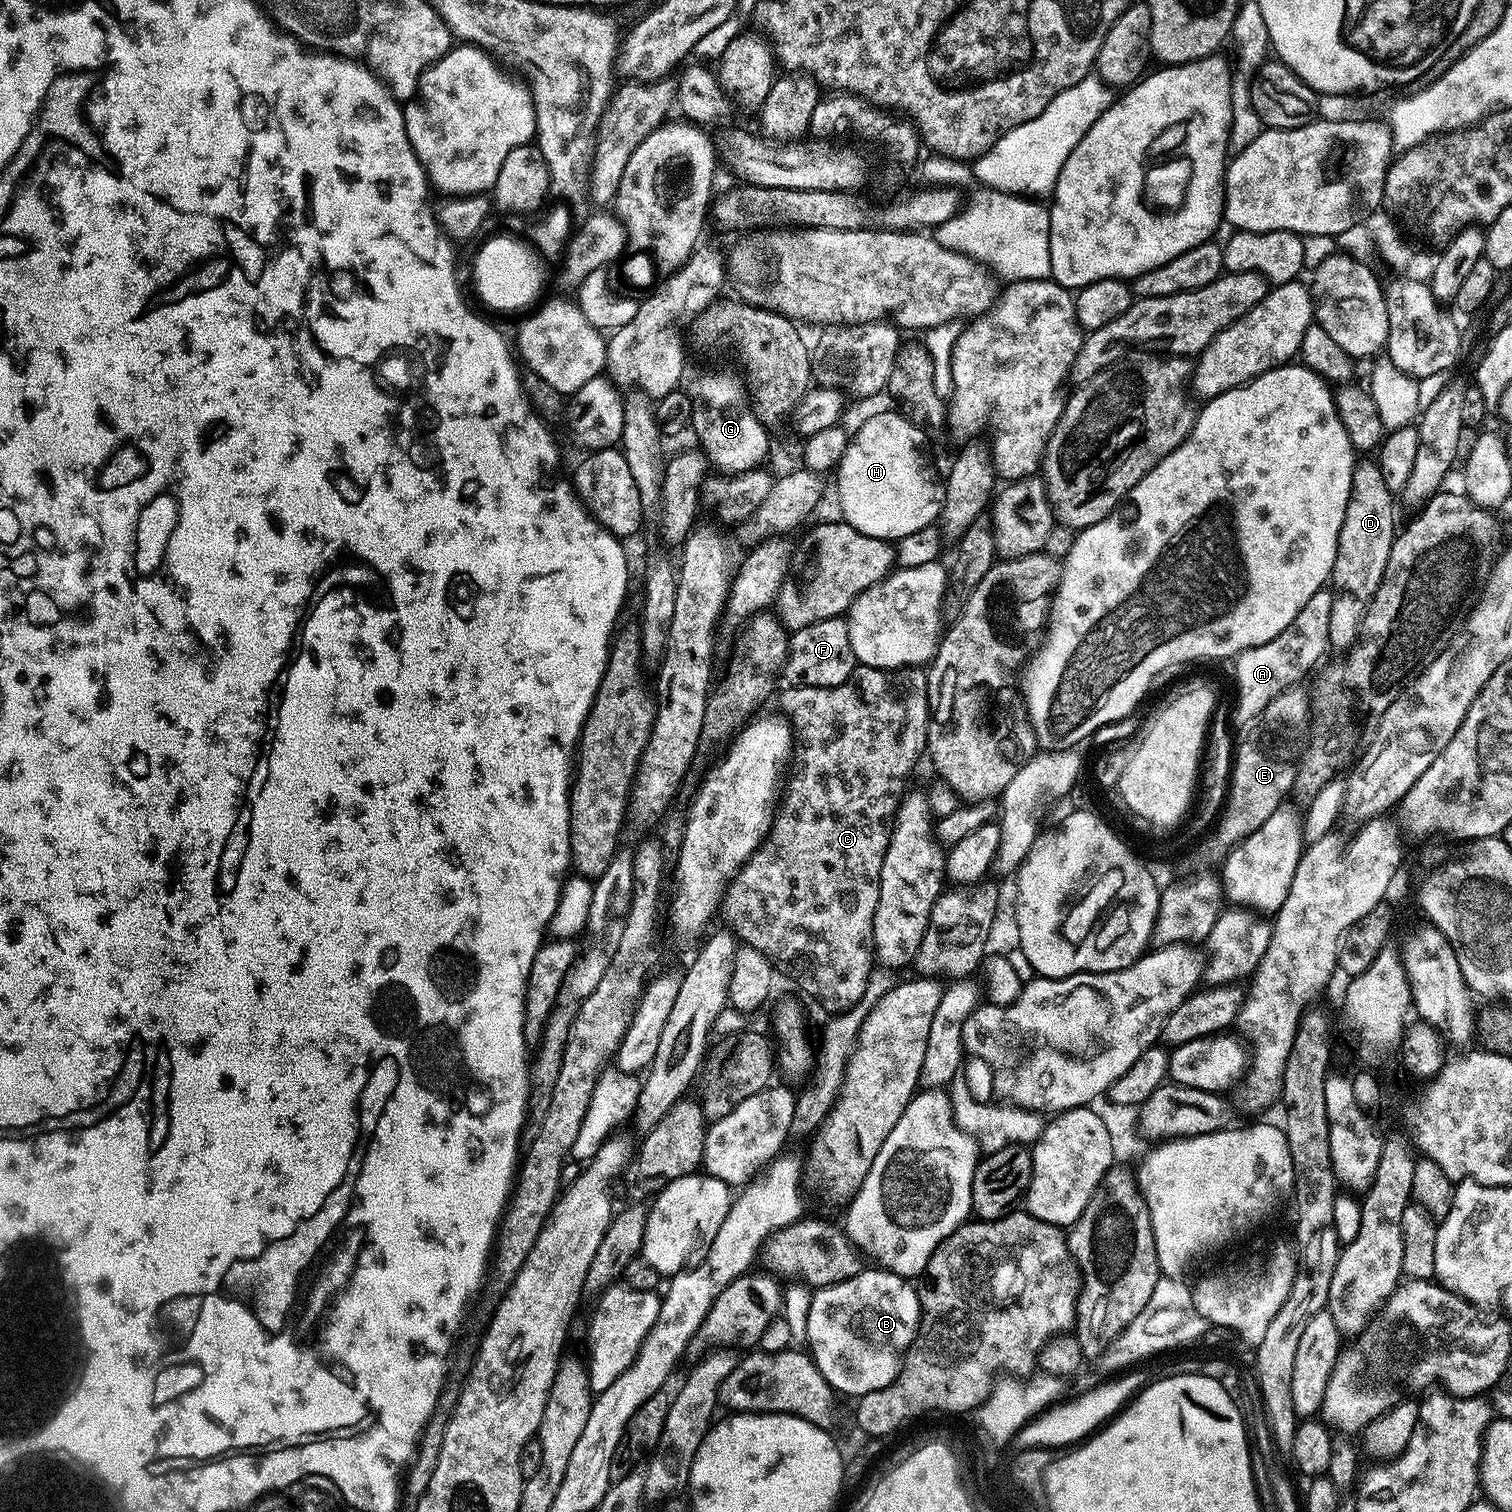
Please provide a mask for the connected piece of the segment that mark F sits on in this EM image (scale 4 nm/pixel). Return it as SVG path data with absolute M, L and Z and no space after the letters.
M837 618L834 620L823 620L814 622L810 626L802 626L802 630L791 633L788 637L788 657L784 663L782 680L785 685L793 688L802 686L814 686L815 688L833 688L849 683L853 679L858 665L854 646L850 644L850 630L848 629L847 619Z

